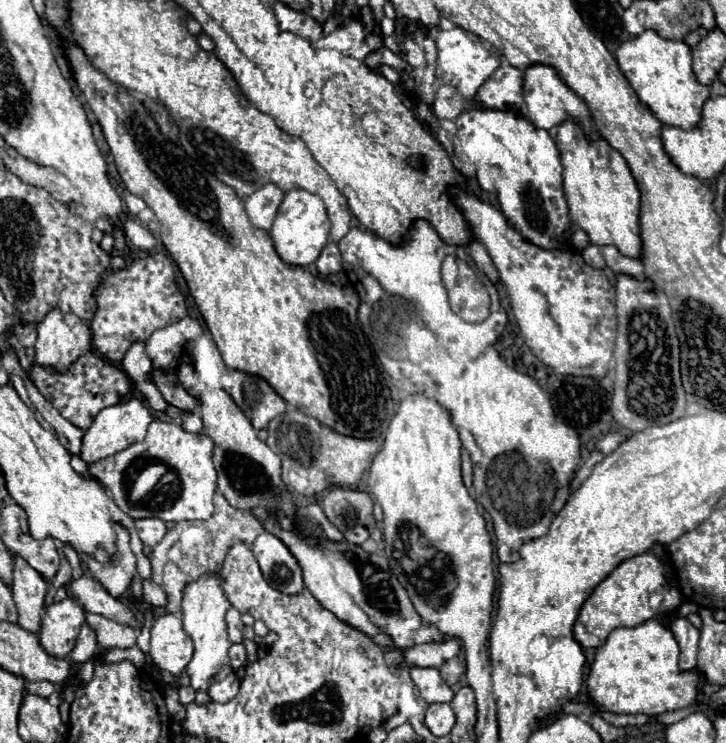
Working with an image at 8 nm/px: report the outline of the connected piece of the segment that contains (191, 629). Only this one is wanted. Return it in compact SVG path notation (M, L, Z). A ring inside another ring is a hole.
M208 571L200 575L196 581L188 583L182 591L182 621L184 631L194 641L194 657L186 667L186 673L190 675L190 685L194 689L208 689L214 681L222 681L230 671L230 659L228 659L228 647L232 645L226 631L224 615L232 605L228 603L228 597L224 595L220 573Z

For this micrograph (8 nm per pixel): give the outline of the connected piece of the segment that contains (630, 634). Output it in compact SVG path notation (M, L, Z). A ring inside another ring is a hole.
M650 619L638 627L626 629L626 627L618 627L616 631L612 631L612 635L608 635L608 639L596 649L594 659L590 663L590 673L586 677L586 691L590 701L598 707L598 711L608 711L608 713L616 713L616 715L660 715L666 711L676 711L682 707L688 707L696 701L698 695L698 681L700 675L698 671L688 671L682 673L678 669L678 643L674 639L674 635L660 623L660 619Z

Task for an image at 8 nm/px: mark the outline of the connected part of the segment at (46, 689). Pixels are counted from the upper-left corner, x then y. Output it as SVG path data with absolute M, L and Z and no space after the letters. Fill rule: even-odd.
M48 681L26 683L26 685L24 685L24 689L26 689L28 693L32 693L32 695L40 695L40 697L44 697L44 699L48 699L48 697L50 697L50 695L56 691L54 683L48 683Z

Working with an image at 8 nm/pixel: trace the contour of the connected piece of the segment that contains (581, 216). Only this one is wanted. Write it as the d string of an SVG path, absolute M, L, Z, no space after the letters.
M564 121L558 127L556 147L564 167L564 195L572 221L588 233L592 245L614 245L624 257L640 259L640 191L624 157L604 139L588 141L574 121Z

